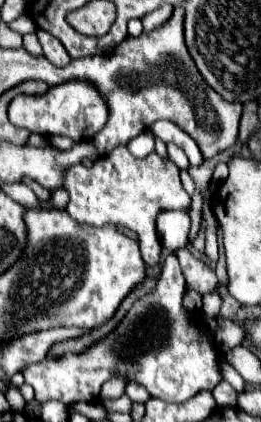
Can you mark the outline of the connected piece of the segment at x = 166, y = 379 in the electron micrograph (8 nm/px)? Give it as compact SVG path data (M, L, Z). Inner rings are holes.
M175 254L163 258L161 278L157 288L145 298L137 300L129 310L127 318L111 332L105 340L91 346L83 354L67 354L59 360L45 358L39 364L31 364L23 370L25 382L33 386L35 400L59 400L63 404L73 402L95 402L103 382L113 376L135 380L143 384L153 398L163 398L165 402L185 402L201 390L213 390L221 382L217 370L217 354L211 342L199 342L199 332L191 324L183 310L185 278Z

